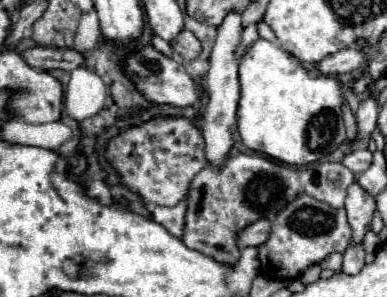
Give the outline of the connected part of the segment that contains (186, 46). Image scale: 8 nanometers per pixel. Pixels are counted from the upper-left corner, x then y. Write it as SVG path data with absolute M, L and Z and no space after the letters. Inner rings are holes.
M182 30L182 36L178 36L178 44L172 44L172 48L184 60L194 60L200 54L202 44L190 30Z

